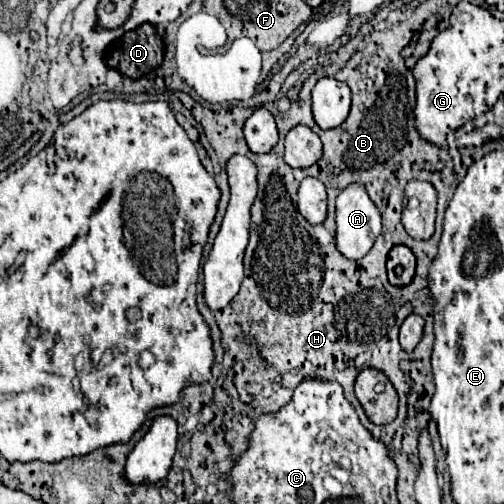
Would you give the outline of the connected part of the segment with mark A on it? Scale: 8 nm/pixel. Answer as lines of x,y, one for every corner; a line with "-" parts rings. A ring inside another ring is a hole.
362,184
346,186
336,198
336,248
348,260
364,258
380,234
380,212
368,198

